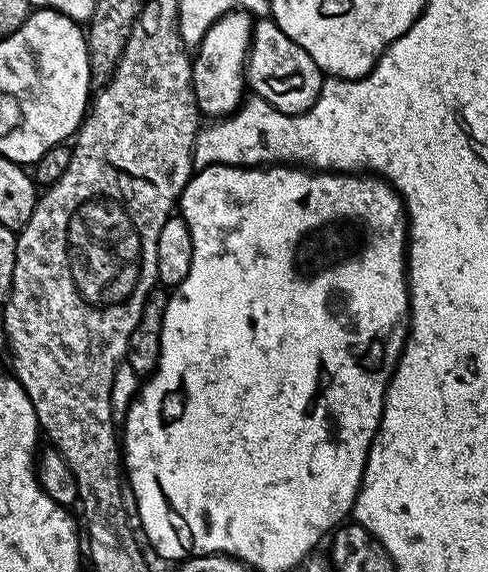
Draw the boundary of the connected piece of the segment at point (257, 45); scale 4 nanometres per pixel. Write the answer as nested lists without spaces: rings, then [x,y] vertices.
[[[273,17],[259,18],[253,23],[250,35],[250,54],[246,57],[246,80],[249,89],[280,112],[302,114],[310,110],[322,91],[322,69],[275,24]]]

